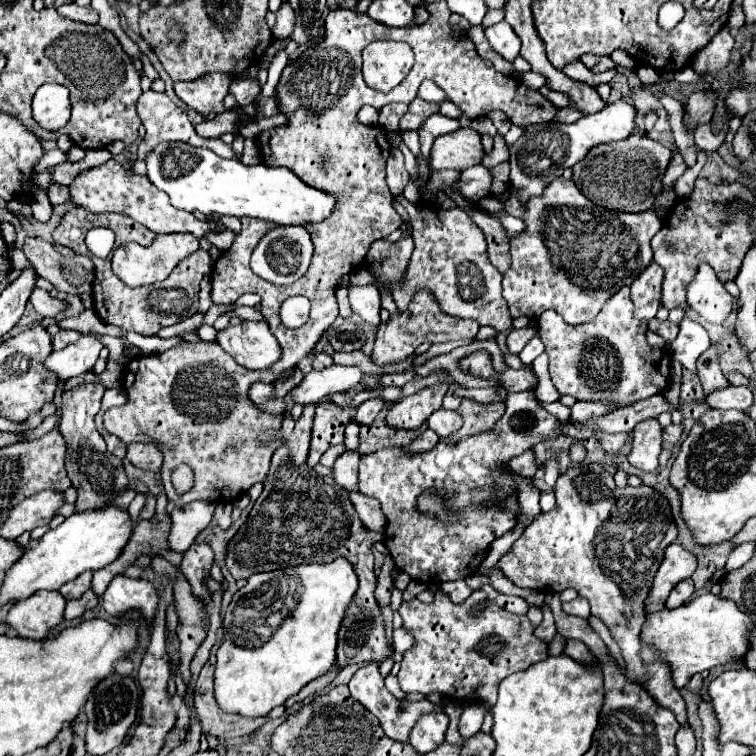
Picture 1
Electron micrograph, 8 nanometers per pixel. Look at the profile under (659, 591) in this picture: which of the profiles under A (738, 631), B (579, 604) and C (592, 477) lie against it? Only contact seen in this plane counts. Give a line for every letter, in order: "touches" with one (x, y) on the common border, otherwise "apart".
A: touches (654, 611)
B: apart
C: touches (653, 578)

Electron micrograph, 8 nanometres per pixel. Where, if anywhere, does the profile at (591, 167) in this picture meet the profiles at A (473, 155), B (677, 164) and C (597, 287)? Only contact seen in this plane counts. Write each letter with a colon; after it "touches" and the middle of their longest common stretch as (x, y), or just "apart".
A: apart
B: touches (665, 169)
C: touches (606, 207)

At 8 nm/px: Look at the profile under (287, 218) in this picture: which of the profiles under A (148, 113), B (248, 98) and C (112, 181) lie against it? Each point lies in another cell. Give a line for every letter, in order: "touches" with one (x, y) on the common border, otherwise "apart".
A: touches (197, 147)
B: apart
C: touches (168, 196)

